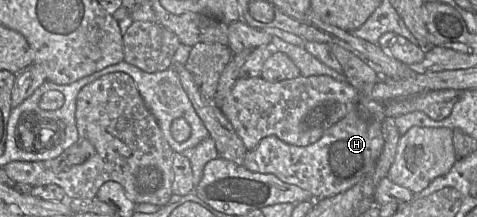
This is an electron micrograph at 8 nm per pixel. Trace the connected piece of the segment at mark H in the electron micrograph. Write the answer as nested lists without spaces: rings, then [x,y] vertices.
[[[354,109],[327,129],[318,141],[307,146],[288,144],[275,135],[267,136],[253,150],[247,151],[242,165],[252,172],[273,174],[283,182],[308,191],[314,199],[320,199],[344,192],[363,181],[373,170],[383,147],[381,122],[366,120]]]

